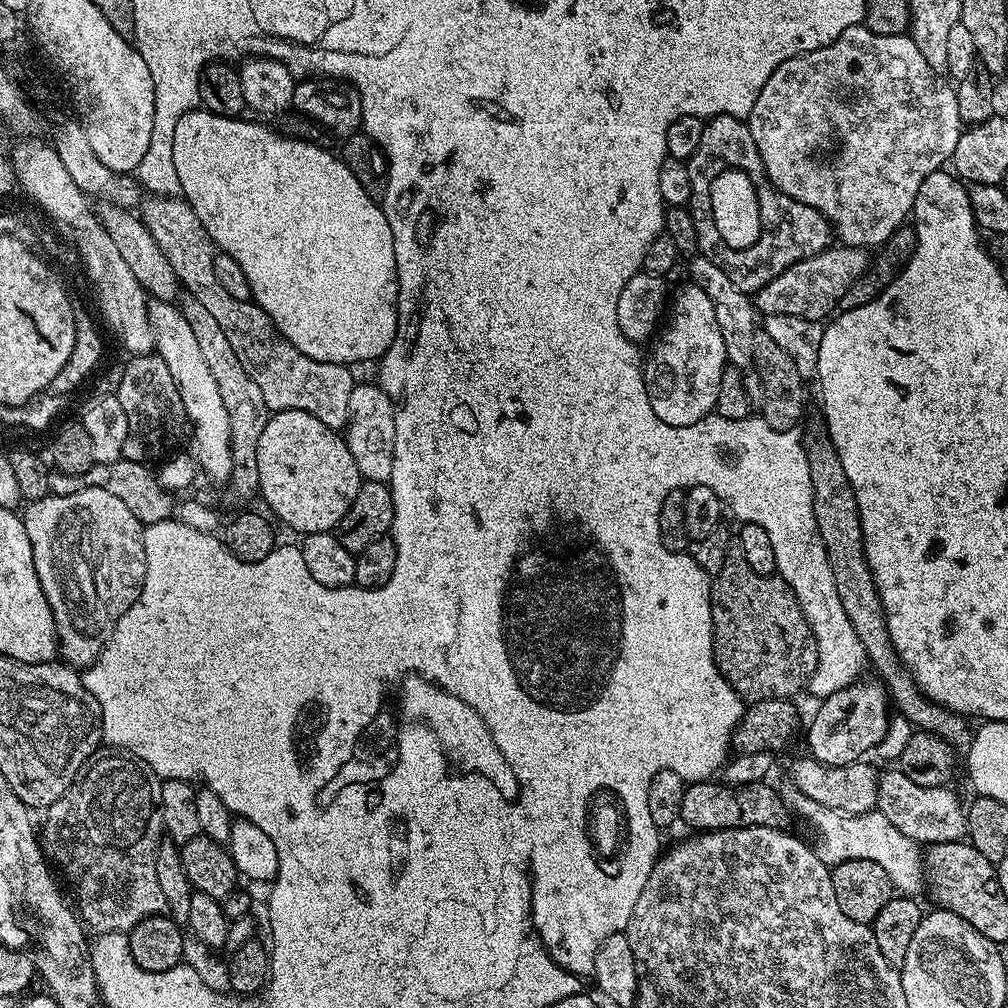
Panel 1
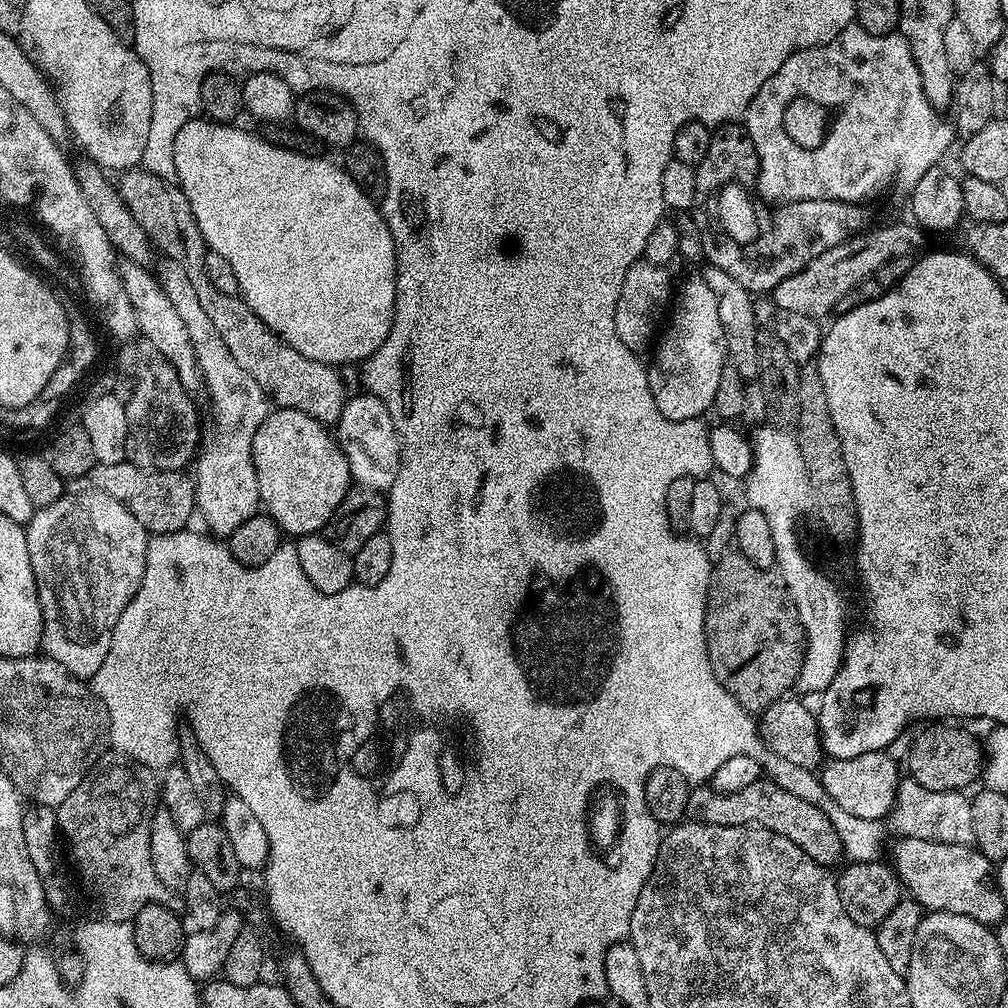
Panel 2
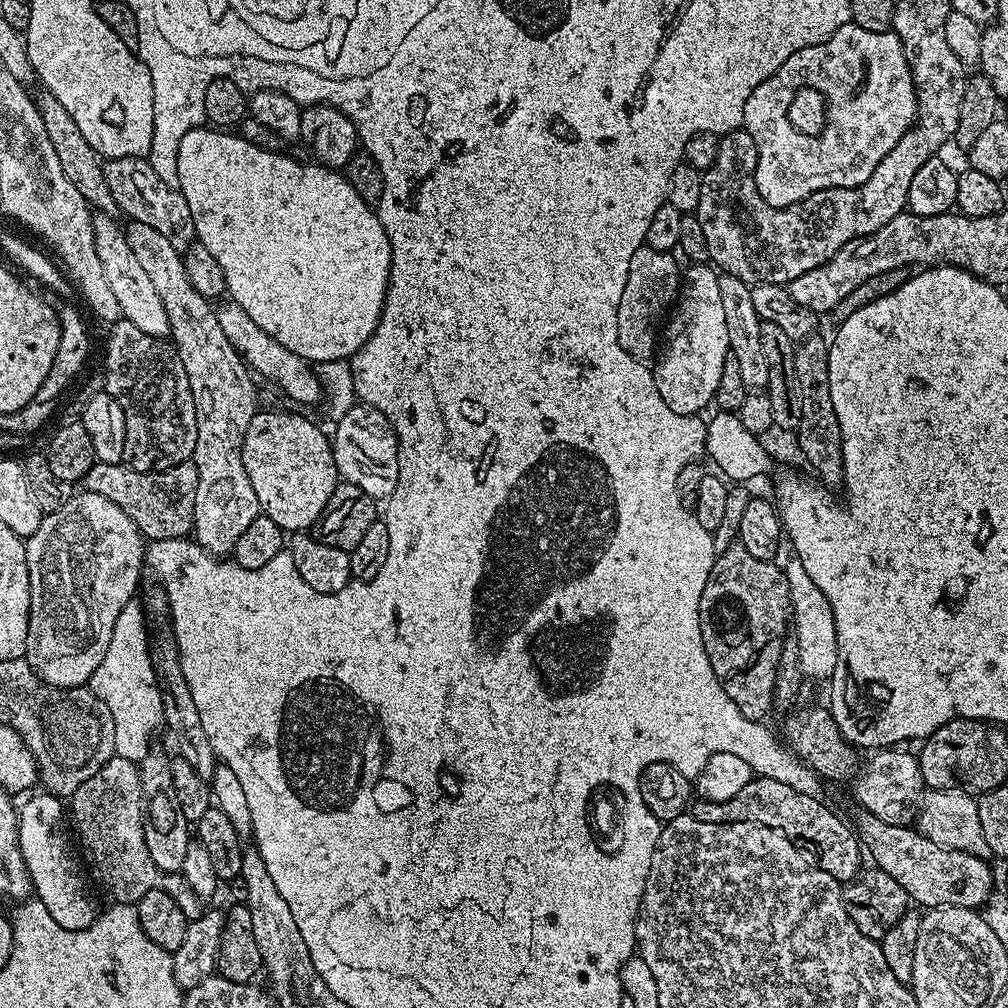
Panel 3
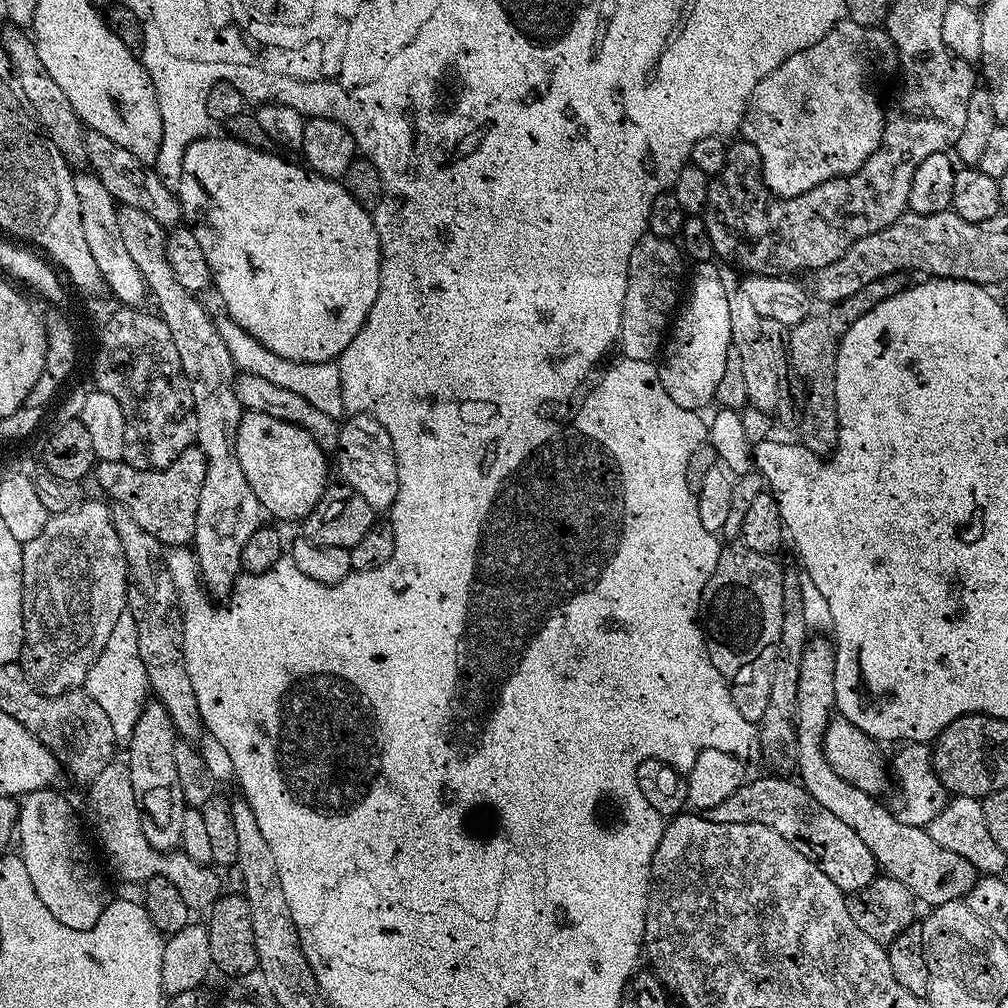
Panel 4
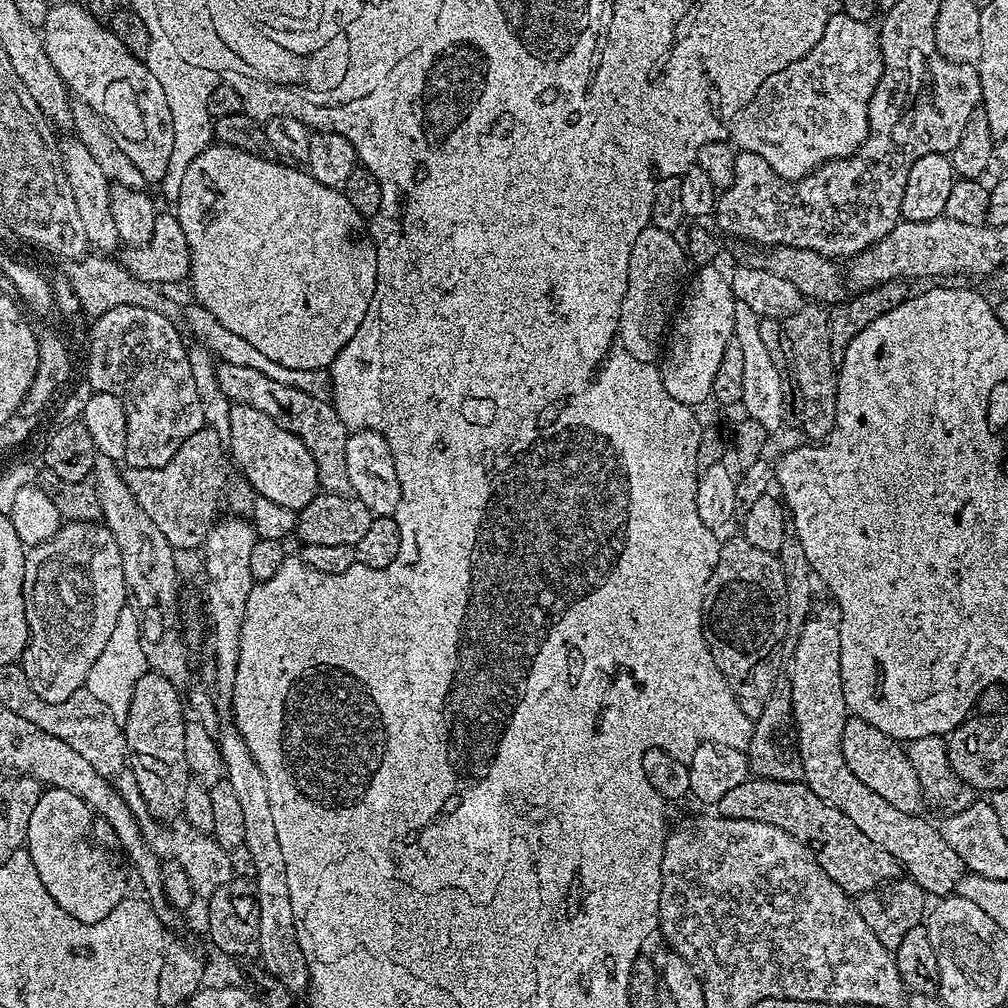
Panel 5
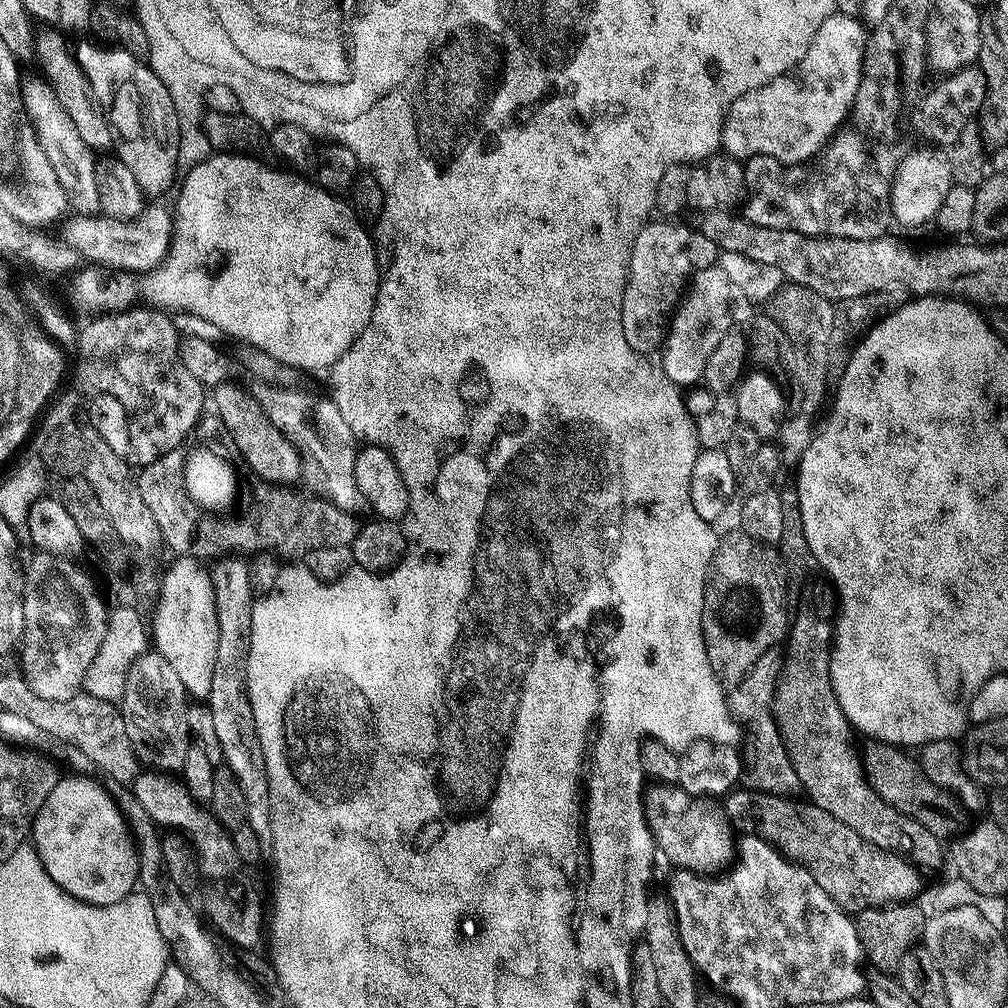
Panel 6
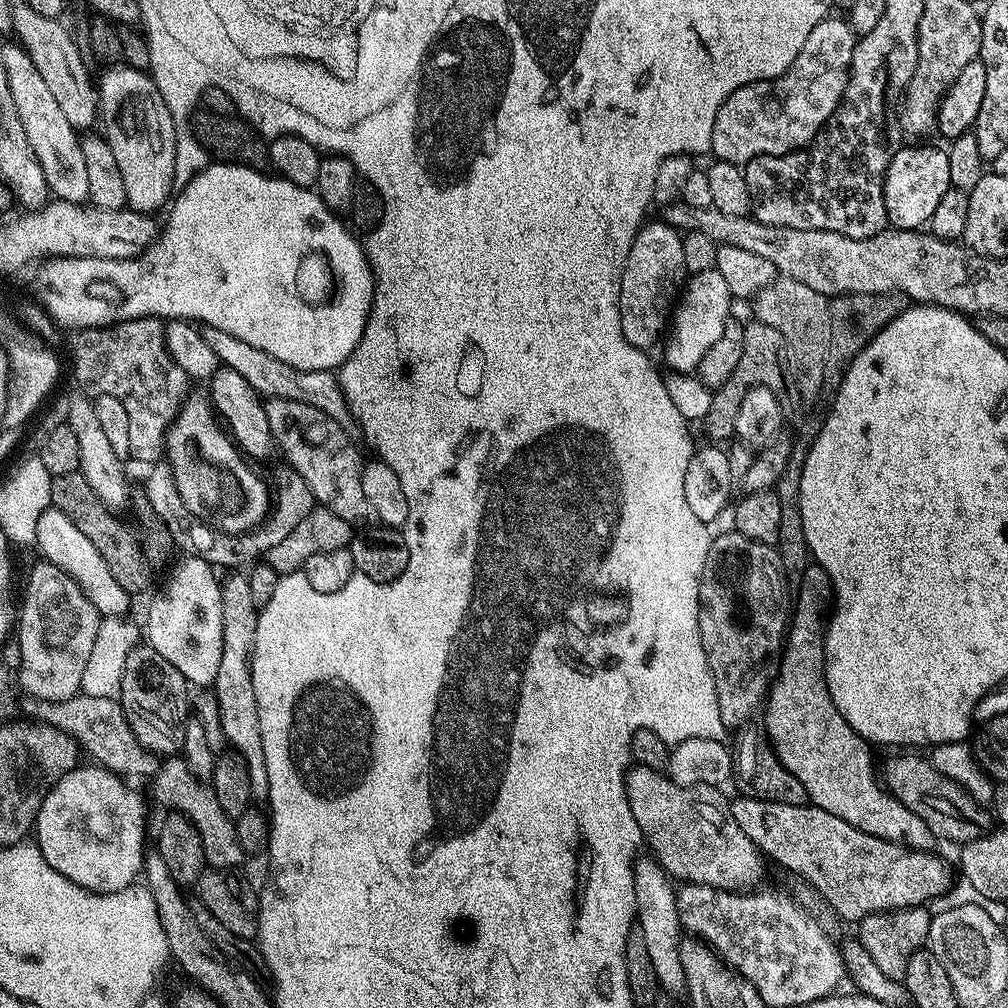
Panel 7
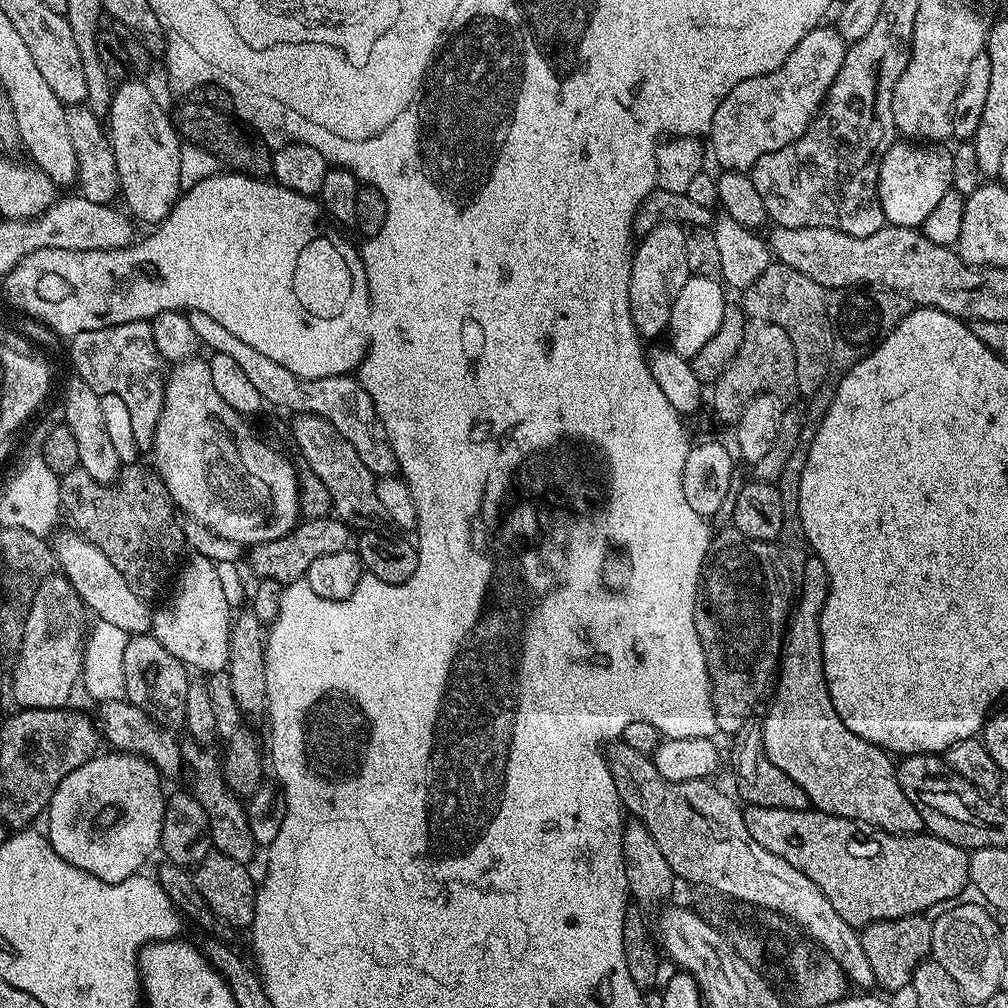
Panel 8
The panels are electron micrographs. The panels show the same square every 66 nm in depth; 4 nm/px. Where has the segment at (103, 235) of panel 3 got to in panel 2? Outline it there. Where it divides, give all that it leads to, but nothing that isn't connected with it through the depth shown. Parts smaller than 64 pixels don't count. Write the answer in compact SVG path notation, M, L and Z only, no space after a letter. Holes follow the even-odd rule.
M124 262L119 265L118 271L122 286L126 290L126 298L130 298L130 306L134 306L134 318L139 335L149 340L171 362L187 392L199 393L202 388L200 367L194 358L194 346L190 346L190 334L186 334L186 326L174 310L170 298L166 298L159 279L143 264Z

